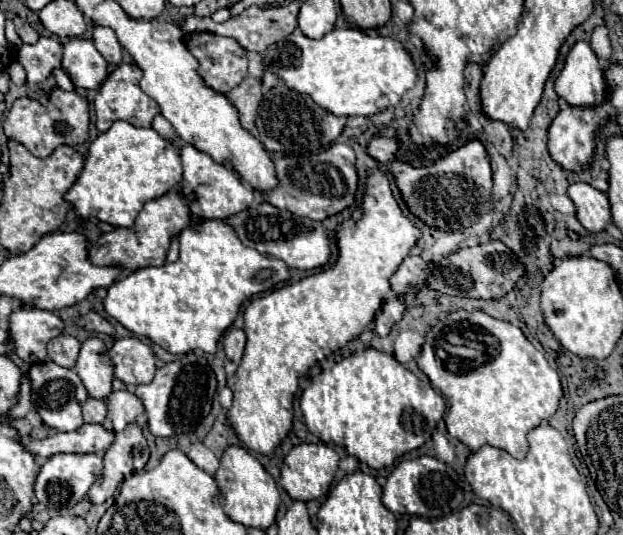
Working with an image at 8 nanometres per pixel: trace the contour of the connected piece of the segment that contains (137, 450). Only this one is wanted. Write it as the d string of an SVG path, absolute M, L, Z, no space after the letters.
M131 423L125 431L115 433L115 441L103 455L103 475L89 489L89 501L93 505L105 503L127 473L143 469L149 459L147 441L137 423Z

